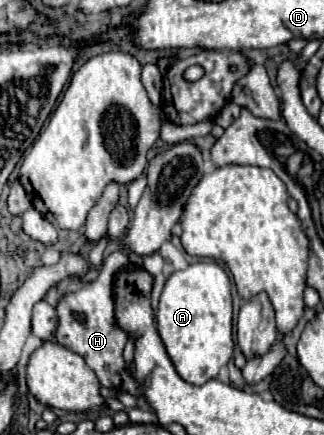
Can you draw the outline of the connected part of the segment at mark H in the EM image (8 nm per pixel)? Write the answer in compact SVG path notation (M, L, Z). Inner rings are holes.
M122 250L112 252L104 260L100 276L92 284L86 284L76 292L68 292L58 300L58 304L56 304L56 314L58 314L56 340L62 346L70 348L72 352L80 354L100 380L112 378L112 376L118 374L118 370L122 370L120 388L124 388L126 392L130 392L134 396L140 396L140 388L138 388L136 380L132 378L132 366L126 366L124 358L122 358L122 350L128 342L128 336L126 336L126 332L122 332L114 324L114 298L112 298L112 292L110 292L110 280L114 278L114 272L120 266L124 266L126 262L128 262L128 256ZM74 314L82 314L84 320L76 320Z

